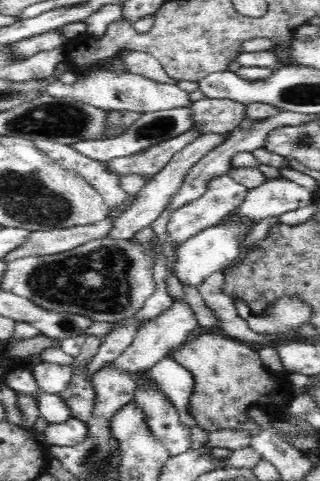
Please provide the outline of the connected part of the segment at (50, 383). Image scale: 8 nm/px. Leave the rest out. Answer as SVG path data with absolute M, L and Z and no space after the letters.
M36 362L33 375L35 382L44 390L44 392L54 394L61 393L65 388L70 386L72 380L72 371L74 367L71 365L53 364L52 362Z

